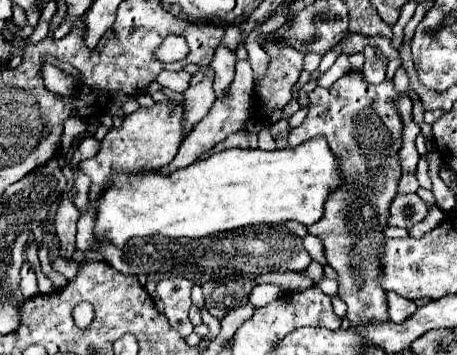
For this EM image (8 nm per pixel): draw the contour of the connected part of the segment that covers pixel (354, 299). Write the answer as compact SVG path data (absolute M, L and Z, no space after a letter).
M349 72L333 86L309 92L307 118L287 136L289 148L323 136L341 162L343 184L329 192L323 218L307 226L307 232L323 242L327 264L337 272L339 298L347 304L351 326L367 320L387 320L387 298L381 288L381 256L389 206L401 178L399 150L403 144L403 118L395 106L397 98L399 92L391 80L369 84L361 72Z

